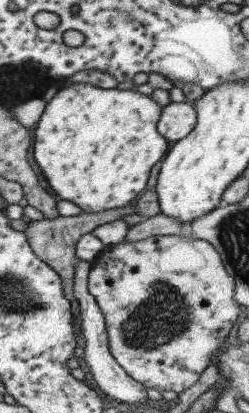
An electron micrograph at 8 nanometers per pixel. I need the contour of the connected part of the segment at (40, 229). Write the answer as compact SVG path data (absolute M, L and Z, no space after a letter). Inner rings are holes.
M127 204L123 207L115 207L113 209L107 209L99 212L83 212L74 216L57 216L53 219L43 220L31 220L27 222L27 228L22 232L27 237L28 247L35 253L35 256L49 265L59 274L61 278L61 287L63 287L63 297L71 303L69 310L71 310L72 317L72 330L75 338L75 349L73 349L73 357L81 360L83 357L83 348L85 346L85 339L83 337L80 319L80 307L78 301L73 297L73 276L74 276L74 264L75 253L74 248L76 242L88 232L95 230L99 225L107 224L123 217L123 215L133 214L133 206Z

